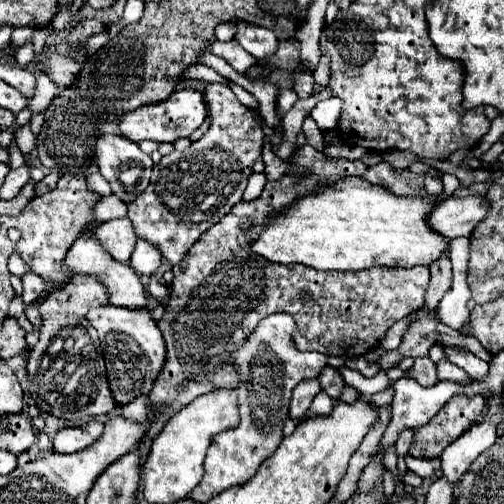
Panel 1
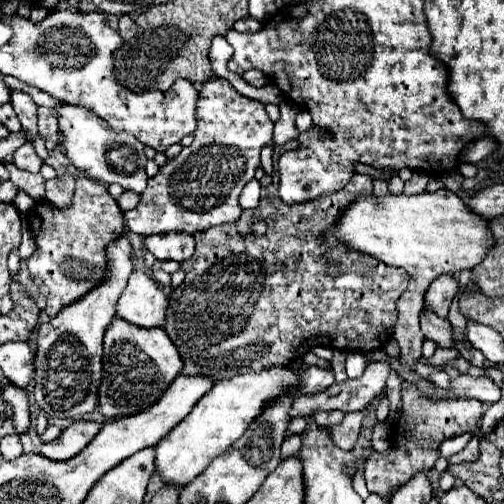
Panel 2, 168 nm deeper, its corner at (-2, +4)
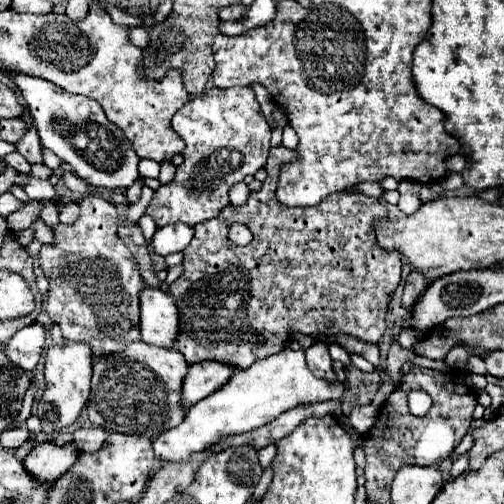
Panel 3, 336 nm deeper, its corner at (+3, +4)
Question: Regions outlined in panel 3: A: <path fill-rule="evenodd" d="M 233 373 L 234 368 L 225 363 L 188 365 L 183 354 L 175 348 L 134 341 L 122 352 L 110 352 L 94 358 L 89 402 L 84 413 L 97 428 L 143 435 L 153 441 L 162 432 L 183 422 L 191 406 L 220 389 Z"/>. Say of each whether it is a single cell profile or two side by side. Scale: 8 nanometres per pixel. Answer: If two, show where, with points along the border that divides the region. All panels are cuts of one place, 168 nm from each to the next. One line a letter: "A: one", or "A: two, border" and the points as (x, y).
A: two, border (189, 365), (182, 379), (179, 394), (180, 407), (185, 412)

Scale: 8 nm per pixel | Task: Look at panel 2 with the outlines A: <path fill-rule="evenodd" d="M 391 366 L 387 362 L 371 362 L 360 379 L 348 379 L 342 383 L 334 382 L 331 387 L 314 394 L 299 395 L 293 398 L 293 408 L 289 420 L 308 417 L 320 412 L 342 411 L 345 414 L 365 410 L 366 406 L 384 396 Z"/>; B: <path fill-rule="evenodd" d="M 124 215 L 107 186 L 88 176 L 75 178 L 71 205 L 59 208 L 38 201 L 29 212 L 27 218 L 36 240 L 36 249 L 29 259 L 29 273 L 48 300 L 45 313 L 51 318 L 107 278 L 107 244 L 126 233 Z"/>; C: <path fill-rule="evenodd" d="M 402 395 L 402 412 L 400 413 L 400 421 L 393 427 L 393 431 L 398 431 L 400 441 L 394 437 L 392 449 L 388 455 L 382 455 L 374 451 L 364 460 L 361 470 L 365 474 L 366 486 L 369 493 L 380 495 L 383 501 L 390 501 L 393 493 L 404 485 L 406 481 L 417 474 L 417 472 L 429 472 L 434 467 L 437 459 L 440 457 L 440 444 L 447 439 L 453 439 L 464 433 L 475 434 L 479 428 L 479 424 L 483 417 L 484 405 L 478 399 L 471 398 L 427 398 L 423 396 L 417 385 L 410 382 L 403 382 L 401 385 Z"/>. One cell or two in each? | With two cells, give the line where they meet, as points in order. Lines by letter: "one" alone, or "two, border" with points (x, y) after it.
A: one
B: one
C: one

